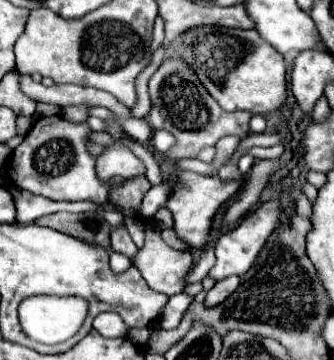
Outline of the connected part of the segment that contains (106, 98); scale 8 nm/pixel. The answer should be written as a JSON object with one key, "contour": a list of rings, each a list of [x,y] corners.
{"contour":[[[21,75],[21,89],[25,95],[29,95],[35,101],[51,103],[57,107],[67,107],[67,105],[103,105],[111,109],[119,119],[131,117],[131,109],[127,109],[123,103],[119,103],[111,93],[91,89],[91,87],[79,87],[79,85],[53,85],[45,87],[41,83],[35,83],[29,75]]]}

